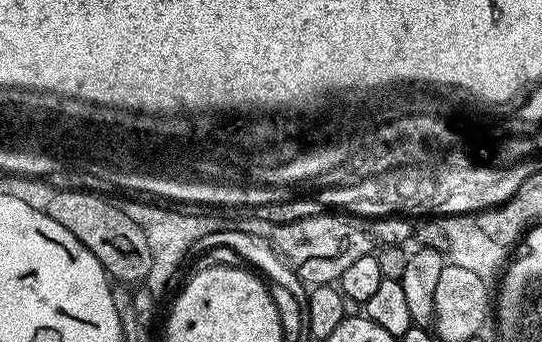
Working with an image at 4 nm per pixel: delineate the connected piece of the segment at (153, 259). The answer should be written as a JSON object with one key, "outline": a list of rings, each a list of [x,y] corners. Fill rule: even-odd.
{"outline":[[[142,201],[129,206],[128,214],[132,221],[136,221],[143,228],[148,241],[150,253],[149,273],[144,280],[145,290],[158,301],[165,293],[168,283],[177,273],[182,259],[190,252],[190,248],[198,238],[206,237],[214,232],[244,232],[243,218],[239,216],[226,217],[224,215],[194,215],[164,209],[156,205],[146,205]]]}

